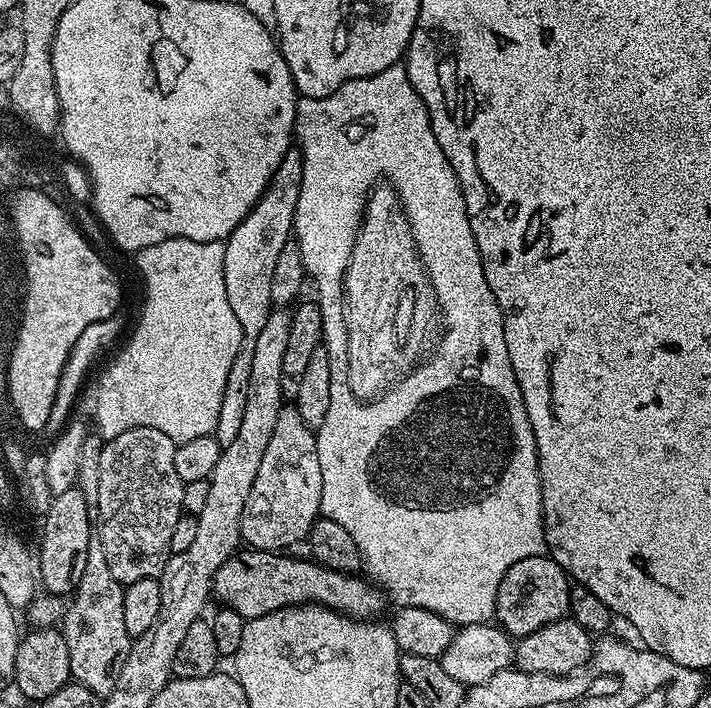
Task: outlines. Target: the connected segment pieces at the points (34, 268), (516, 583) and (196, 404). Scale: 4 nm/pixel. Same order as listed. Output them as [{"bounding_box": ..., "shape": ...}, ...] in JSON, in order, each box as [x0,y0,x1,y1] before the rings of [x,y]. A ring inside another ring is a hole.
[{"bounding_box":[12,195,120,434],"shape":[[[38,195],[20,196],[18,230],[23,230],[26,237],[26,263],[32,275],[32,288],[24,294],[20,324],[24,333],[20,336],[20,349],[16,351],[16,360],[12,363],[12,396],[16,396],[16,408],[19,416],[24,416],[24,424],[32,424],[32,434],[43,433],[48,427],[60,375],[82,330],[94,322],[117,315],[116,307],[120,304],[120,284],[115,274],[108,272],[103,258],[92,249],[89,237],[81,231],[77,221],[70,219],[65,222],[64,218]]]},{"bounding_box":[494,554,570,638],"shape":[[[547,554],[522,558],[522,562],[514,562],[514,566],[506,570],[498,586],[494,620],[509,636],[519,638],[542,626],[565,619],[569,606],[570,577],[564,568]]]},{"bounding_box":[96,240,243,444],"shape":[[[167,240],[158,242],[154,246],[146,246],[141,252],[135,253],[134,260],[140,267],[140,276],[144,279],[144,309],[140,312],[140,321],[132,332],[132,337],[124,344],[124,349],[109,362],[96,384],[96,424],[99,435],[105,441],[112,440],[131,428],[153,428],[162,430],[177,444],[186,442],[190,438],[202,438],[213,435],[218,425],[218,414],[222,409],[222,396],[226,388],[226,378],[231,363],[238,354],[239,346],[243,342],[242,326],[238,326],[238,318],[234,318],[234,310],[230,310],[230,301],[226,298],[226,282],[224,281],[224,245],[219,240],[214,242],[194,242],[193,240]]]}]

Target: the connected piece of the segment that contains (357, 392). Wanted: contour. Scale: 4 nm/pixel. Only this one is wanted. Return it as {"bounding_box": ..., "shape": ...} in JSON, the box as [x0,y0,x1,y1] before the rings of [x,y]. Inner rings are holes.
{"bounding_box":[342,187,438,402],"shape":[[[373,187],[367,193],[366,203],[362,213],[362,219],[359,221],[360,229],[355,229],[354,239],[351,241],[351,252],[348,258],[348,268],[344,271],[344,315],[342,322],[346,326],[346,358],[348,359],[348,384],[352,388],[353,394],[357,400],[371,402],[378,396],[384,395],[392,385],[403,380],[413,368],[416,367],[421,359],[420,351],[424,348],[424,339],[428,336],[428,331],[432,328],[432,323],[437,323],[438,309],[436,307],[436,296],[432,292],[432,283],[428,281],[428,275],[424,272],[424,261],[420,258],[418,245],[412,237],[412,221],[406,218],[404,213],[404,205],[401,197],[397,196],[395,187],[388,188]],[[412,292],[416,292],[416,296],[420,300],[416,300],[412,304]]]}

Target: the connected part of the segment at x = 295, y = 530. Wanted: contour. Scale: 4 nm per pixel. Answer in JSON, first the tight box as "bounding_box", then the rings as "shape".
{"bounding_box":[240,406,322,553],"shape":[[[294,406],[281,407],[274,434],[262,462],[254,486],[246,498],[240,519],[240,538],[249,549],[257,552],[283,553],[291,544],[307,541],[312,523],[321,515],[322,466],[318,466],[316,433],[298,414]]]}

